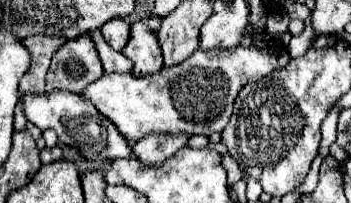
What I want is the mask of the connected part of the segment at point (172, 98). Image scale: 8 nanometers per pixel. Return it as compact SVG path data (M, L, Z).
M272 42L272 48L236 46L224 50L196 50L182 64L162 68L152 76L140 78L134 74L104 74L100 80L88 84L80 96L94 104L94 108L132 144L148 132L188 132L190 136L210 136L214 132L222 132L228 124L232 104L244 80L268 76L272 70L282 68L288 62L290 54L280 42Z

